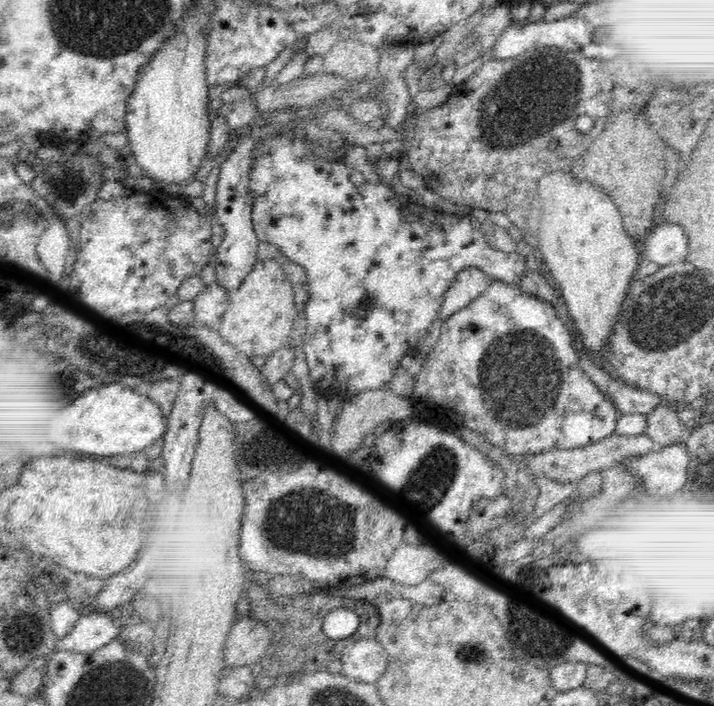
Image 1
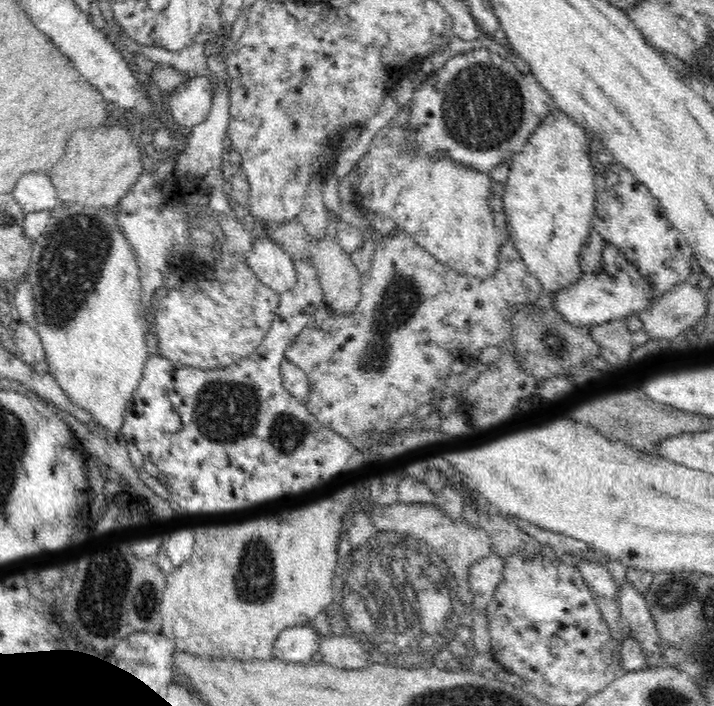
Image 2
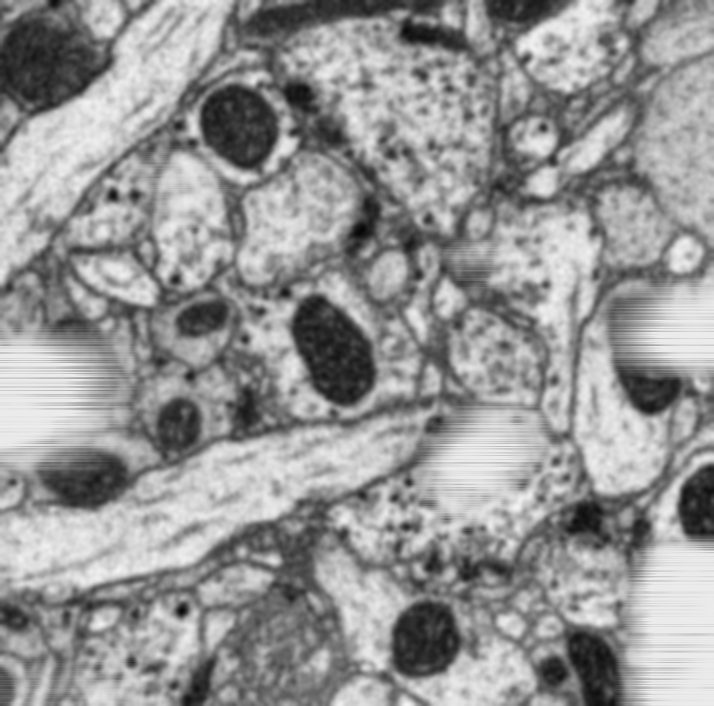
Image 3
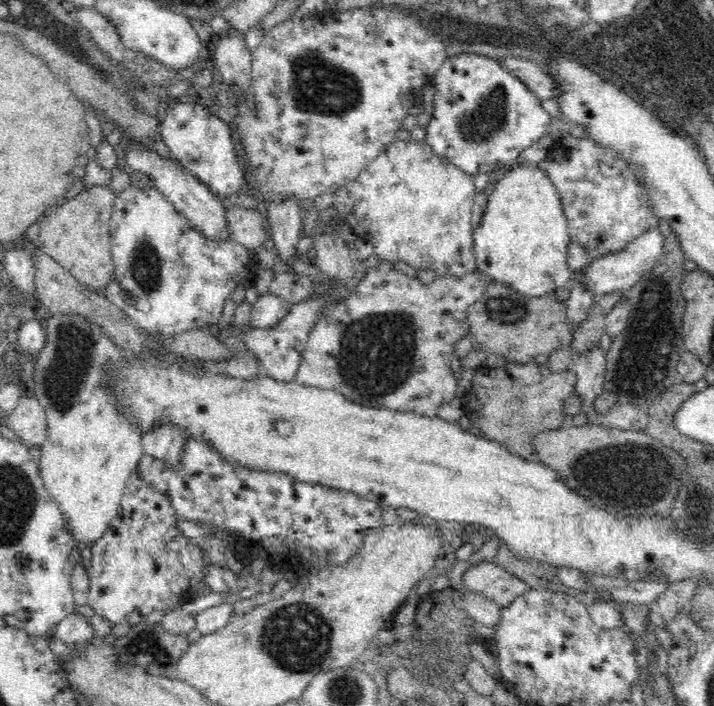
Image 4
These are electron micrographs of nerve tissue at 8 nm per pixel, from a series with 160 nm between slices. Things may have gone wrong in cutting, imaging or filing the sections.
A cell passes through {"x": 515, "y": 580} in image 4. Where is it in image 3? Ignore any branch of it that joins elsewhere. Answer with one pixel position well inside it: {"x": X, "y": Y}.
{"x": 236, "y": 585}

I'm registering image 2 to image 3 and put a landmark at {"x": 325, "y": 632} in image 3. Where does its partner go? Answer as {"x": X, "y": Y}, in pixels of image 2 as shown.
{"x": 360, "y": 570}

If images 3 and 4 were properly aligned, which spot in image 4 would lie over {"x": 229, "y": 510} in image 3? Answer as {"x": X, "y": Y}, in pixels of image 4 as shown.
{"x": 484, "y": 510}

